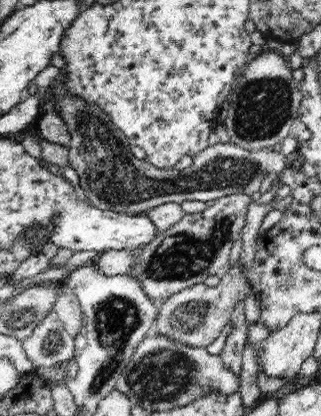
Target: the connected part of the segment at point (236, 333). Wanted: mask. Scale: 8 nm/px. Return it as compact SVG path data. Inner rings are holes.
M239 301L231 313L232 330L228 331L226 342L222 352L219 354L225 368L233 371L235 374L242 372L242 355L245 344L247 343L247 333L249 328L245 323L245 314L243 312L244 302Z

